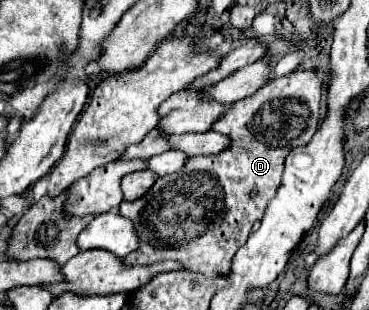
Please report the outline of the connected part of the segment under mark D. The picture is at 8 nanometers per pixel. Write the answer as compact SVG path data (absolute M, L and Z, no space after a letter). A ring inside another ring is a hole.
M295 71L281 79L273 79L263 85L257 93L247 99L233 103L215 123L213 131L229 137L231 145L211 157L191 157L185 167L175 171L173 175L165 175L153 183L153 187L137 201L123 201L119 205L119 213L129 217L137 227L139 249L129 253L123 263L125 265L147 265L159 261L179 261L183 269L197 271L205 277L225 277L231 271L233 255L239 247L243 247L245 239L251 233L255 221L259 221L275 197L281 175L285 167L285 157L289 149L307 145L317 131L319 125L319 101L321 101L321 77L315 71Z

